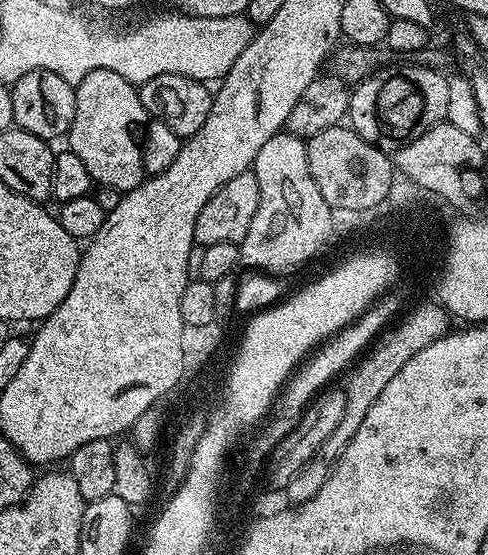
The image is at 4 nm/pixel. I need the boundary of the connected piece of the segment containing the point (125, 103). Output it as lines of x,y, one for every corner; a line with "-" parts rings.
93,70
74,86
74,95
76,116
68,135
69,150
80,156
84,168
88,168
91,183
123,192
135,190
147,177
140,131
148,122
135,83
120,76
120,72

